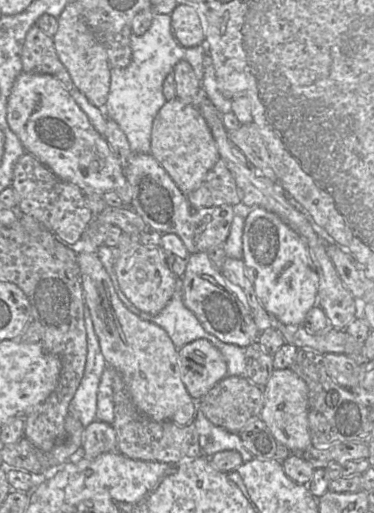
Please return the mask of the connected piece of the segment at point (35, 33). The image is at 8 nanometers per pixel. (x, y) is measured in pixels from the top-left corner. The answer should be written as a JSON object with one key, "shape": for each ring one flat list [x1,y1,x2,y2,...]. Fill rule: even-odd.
{"shape":[[36,24,26,34,21,61,23,72,52,75,62,82,69,93,77,89,67,68,58,58,53,38,45,34]]}

